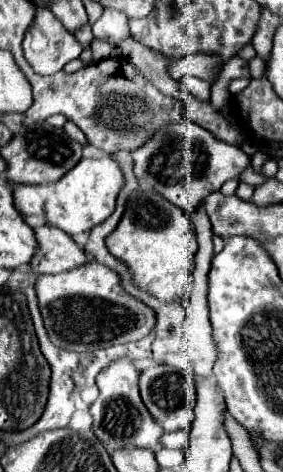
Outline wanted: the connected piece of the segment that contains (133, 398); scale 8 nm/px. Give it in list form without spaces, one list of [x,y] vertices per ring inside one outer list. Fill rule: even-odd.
[[[126,357],[112,361],[96,377],[96,385],[100,389],[100,395],[90,405],[90,413],[94,417],[92,429],[94,429],[96,437],[102,443],[106,443],[106,447],[110,451],[120,449],[120,447],[148,447],[154,451],[160,445],[162,429],[160,429],[160,425],[154,423],[146,405],[140,399],[138,377],[140,377],[140,369],[134,365],[132,359],[126,359]]]

